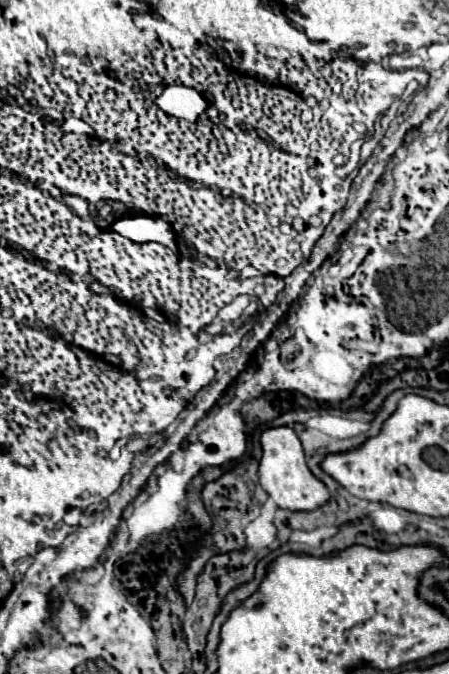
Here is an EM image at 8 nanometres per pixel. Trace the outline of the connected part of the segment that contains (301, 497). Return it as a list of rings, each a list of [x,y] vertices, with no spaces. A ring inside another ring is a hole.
[[[291,427],[267,429],[261,435],[263,457],[259,463],[259,481],[269,497],[277,503],[277,507],[287,511],[311,511],[327,505],[329,489],[311,473],[305,463],[305,453],[299,437]]]

